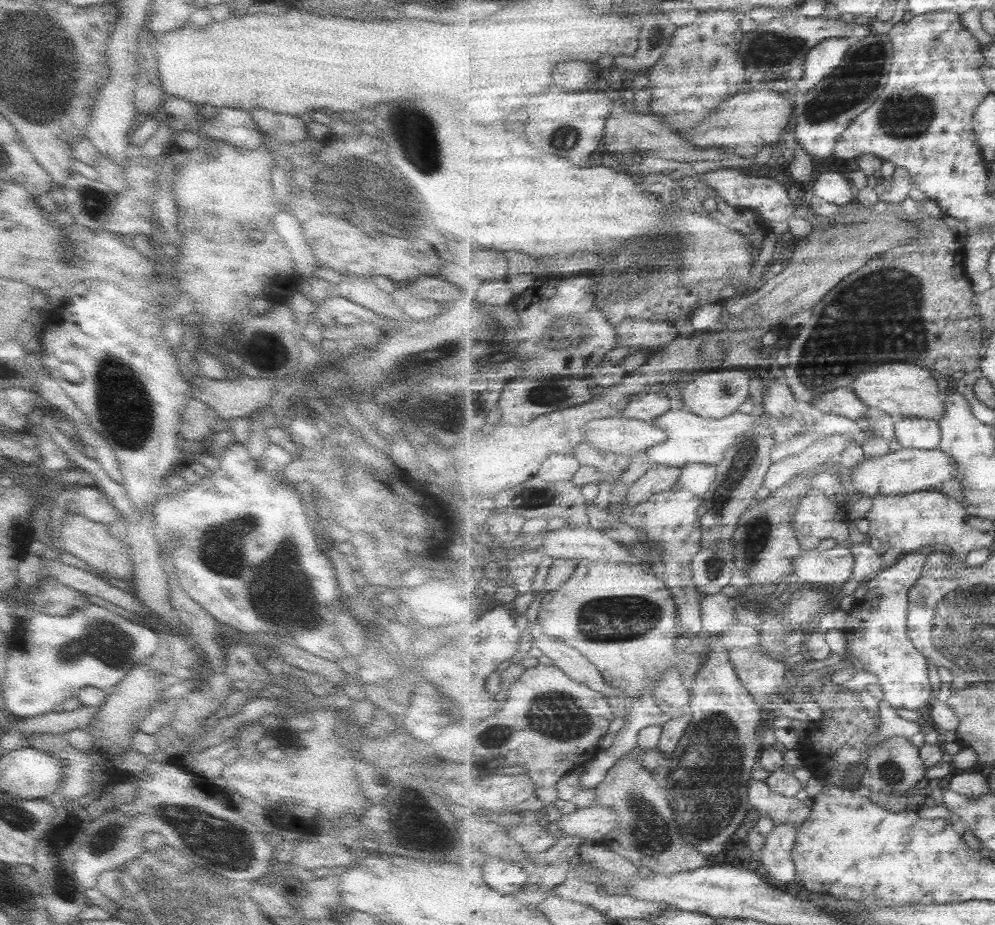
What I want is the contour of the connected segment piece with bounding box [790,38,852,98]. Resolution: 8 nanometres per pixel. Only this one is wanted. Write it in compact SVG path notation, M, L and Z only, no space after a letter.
M828 38L812 48L806 56L801 80L791 84L792 97L805 94L831 75L844 61L851 45L848 38Z

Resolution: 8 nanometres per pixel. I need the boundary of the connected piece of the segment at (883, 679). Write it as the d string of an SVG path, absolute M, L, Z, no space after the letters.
M927 548L914 553L902 554L889 567L881 570L873 579L867 582L866 595L861 600L855 600L847 611L848 619L845 633L851 637L851 653L857 661L863 664L863 670L875 675L878 684L884 694L878 702L887 702L895 710L919 710L924 706L933 704L931 682L929 682L929 662L927 658L917 650L909 637L908 612L911 608L910 590L916 585L917 580L924 572L924 566L932 555L938 554L938 548Z

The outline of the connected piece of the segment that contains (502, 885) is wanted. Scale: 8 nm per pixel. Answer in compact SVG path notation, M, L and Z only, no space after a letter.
M486 857L483 880L501 894L513 894L523 890L530 874L521 866L506 861L501 857Z

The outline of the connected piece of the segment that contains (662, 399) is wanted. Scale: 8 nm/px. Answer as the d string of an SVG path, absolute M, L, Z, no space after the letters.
M661 391L636 396L620 416L651 421L674 408L674 400Z

